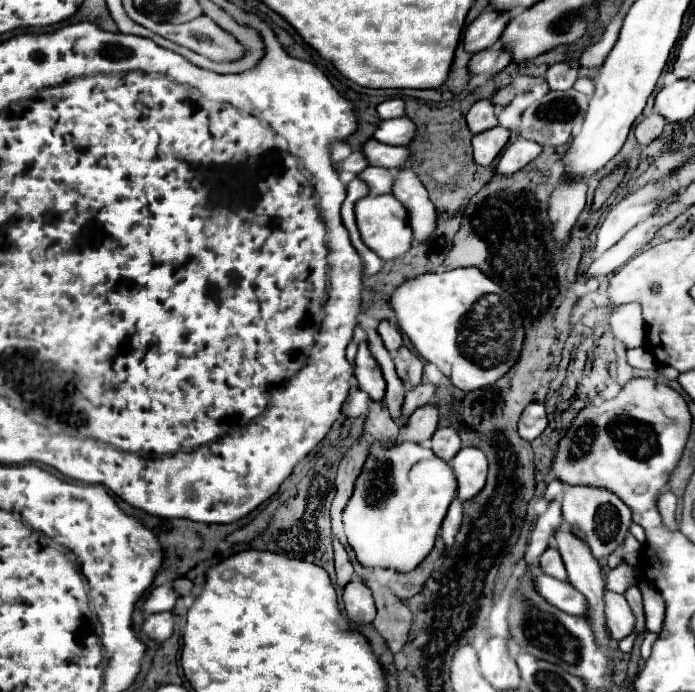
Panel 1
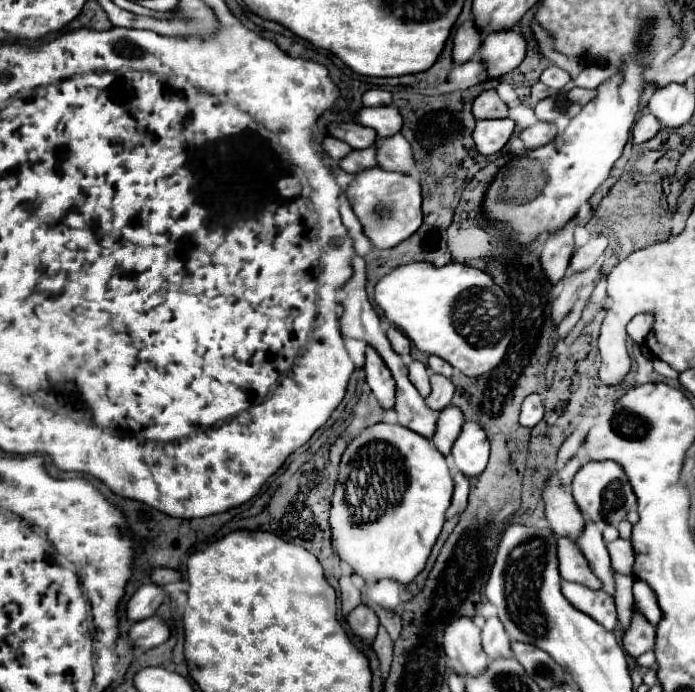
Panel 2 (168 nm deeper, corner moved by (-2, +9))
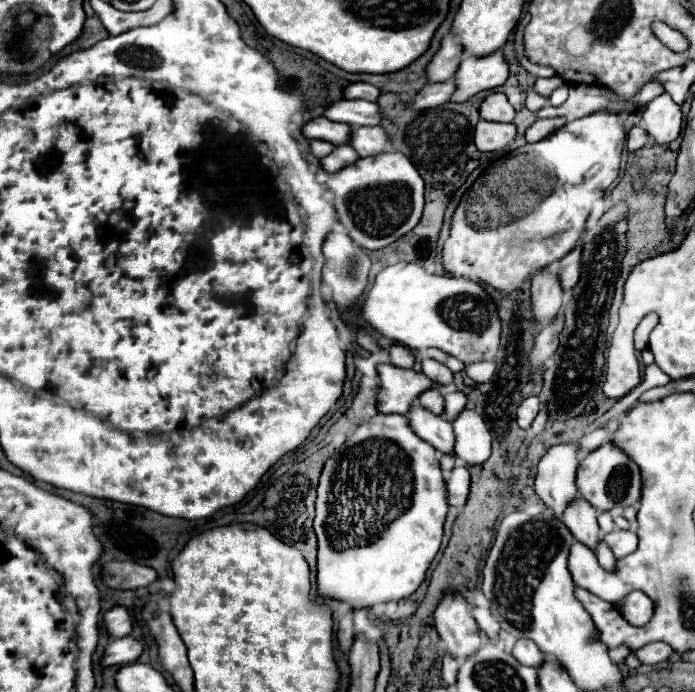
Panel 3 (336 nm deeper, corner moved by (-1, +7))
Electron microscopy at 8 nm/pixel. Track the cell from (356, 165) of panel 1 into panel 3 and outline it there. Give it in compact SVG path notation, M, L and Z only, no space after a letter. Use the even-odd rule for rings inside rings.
M311 140L311 152L317 158L325 158L325 156L329 156L329 152L333 152L333 144L325 142L325 140Z

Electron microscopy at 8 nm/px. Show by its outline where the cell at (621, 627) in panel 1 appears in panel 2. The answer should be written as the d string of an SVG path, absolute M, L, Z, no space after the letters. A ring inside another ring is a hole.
M586 522L586 526L582 528L582 534L576 540L578 548L582 550L582 554L586 556L586 560L590 562L590 568L594 568L594 574L598 574L598 578L604 582L604 592L614 594L614 576L612 576L612 564L610 564L610 556L606 550L606 544L602 540L602 532L598 530L598 526L594 522Z

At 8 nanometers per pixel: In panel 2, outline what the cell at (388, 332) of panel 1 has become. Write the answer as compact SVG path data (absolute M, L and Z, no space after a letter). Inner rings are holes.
M392 326L392 328L388 330L388 340L390 340L390 344L392 344L392 348L394 348L396 354L400 354L400 356L404 356L404 358L410 356L410 340L408 340L398 328Z

